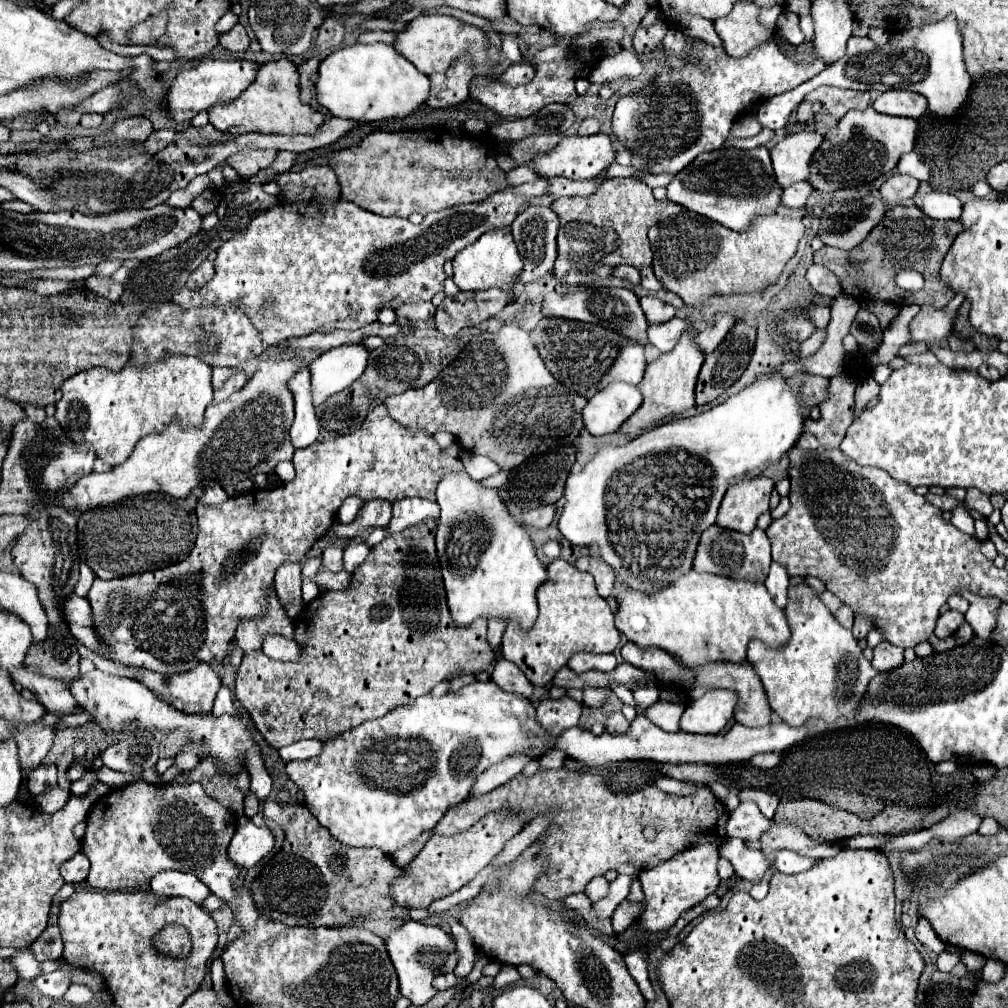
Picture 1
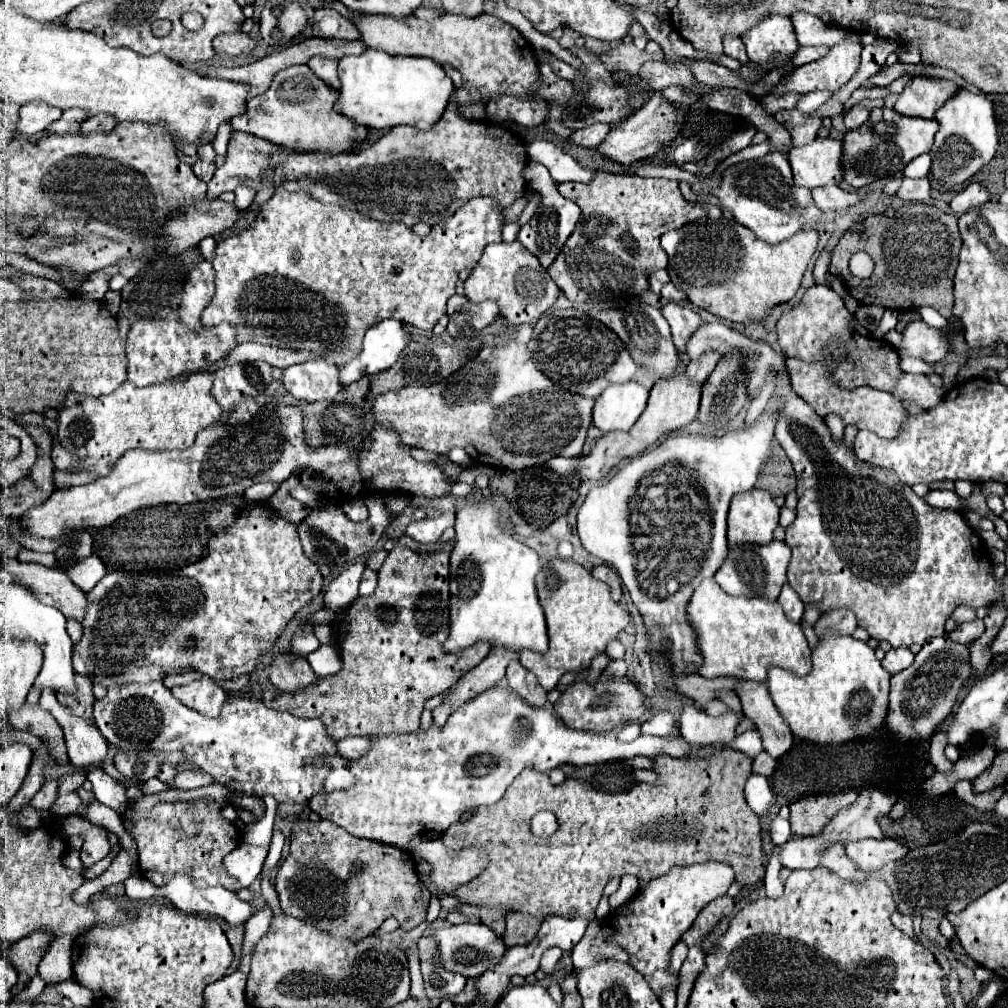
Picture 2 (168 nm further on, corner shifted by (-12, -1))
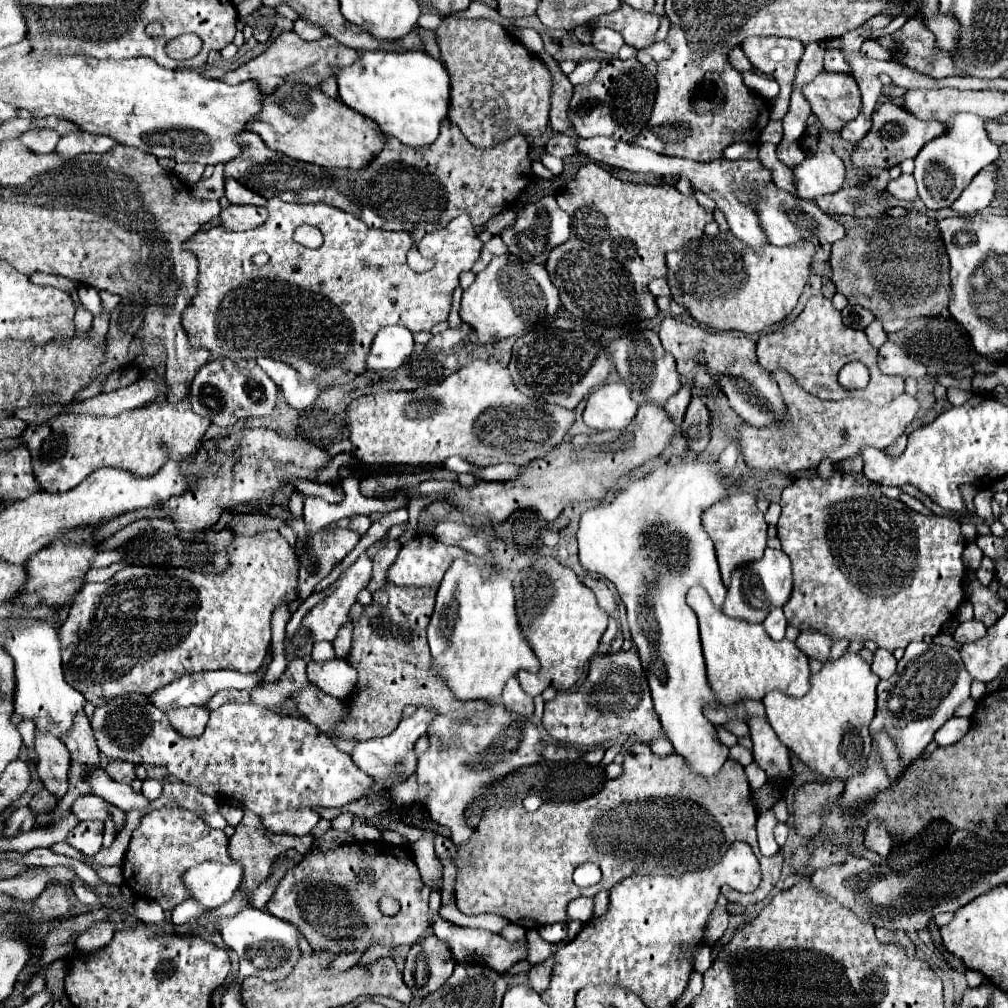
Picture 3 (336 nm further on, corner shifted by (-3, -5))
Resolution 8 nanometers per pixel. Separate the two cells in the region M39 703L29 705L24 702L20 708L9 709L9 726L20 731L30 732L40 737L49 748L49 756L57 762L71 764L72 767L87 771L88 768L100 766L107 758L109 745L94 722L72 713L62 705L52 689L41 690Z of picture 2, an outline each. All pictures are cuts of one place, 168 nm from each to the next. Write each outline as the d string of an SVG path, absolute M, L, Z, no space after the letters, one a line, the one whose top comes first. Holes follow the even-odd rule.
M52 689L41 690L39 704L46 709L63 729L65 750L72 767L87 771L100 766L107 758L109 745L94 722L72 713L62 705Z
M24 702L20 708L9 709L9 726L20 731L30 732L40 737L49 748L49 756L57 762L68 763L65 750L63 729L52 716L52 713L43 709L39 703L29 705Z

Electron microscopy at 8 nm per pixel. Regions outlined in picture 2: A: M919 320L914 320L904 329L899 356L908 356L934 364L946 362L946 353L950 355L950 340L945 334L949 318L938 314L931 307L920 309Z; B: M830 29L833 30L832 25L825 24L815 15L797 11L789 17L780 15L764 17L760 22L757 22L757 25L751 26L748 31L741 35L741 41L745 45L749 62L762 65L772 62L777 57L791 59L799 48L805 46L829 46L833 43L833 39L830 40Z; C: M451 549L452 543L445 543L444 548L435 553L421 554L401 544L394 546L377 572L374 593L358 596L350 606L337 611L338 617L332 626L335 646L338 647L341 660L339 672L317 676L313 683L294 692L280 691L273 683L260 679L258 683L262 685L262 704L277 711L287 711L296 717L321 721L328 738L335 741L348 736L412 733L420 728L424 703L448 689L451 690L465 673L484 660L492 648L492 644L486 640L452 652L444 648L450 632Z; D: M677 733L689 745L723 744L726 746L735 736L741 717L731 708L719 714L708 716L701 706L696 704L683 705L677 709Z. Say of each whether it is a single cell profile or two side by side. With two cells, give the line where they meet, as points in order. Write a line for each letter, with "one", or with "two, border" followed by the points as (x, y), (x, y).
A: two, border (920, 318), (928, 324), (944, 330)
B: two, border (789, 17), (793, 32), (799, 47)
C: one
D: one

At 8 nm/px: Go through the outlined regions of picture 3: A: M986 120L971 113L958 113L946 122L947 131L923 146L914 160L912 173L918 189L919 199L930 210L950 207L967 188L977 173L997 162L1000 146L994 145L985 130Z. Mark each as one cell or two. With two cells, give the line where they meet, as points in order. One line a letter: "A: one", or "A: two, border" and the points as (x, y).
A: one

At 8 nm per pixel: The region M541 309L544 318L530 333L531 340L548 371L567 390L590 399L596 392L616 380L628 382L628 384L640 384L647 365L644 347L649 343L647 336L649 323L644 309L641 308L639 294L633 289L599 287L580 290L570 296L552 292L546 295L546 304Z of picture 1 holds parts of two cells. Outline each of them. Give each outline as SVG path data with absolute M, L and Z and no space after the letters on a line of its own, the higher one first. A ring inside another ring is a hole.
M599 287L580 290L570 296L562 296L562 294L552 292L552 294L546 295L546 304L541 309L544 317L578 320L599 325L606 329L612 329L612 331L620 333L621 336L627 337L628 340L635 341L635 344L641 344L643 347L649 343L647 336L649 323L644 309L641 308L639 294L635 293L633 289Z
M546 316L530 336L552 376L570 392L587 399L616 380L640 384L646 371L643 345L599 325Z

